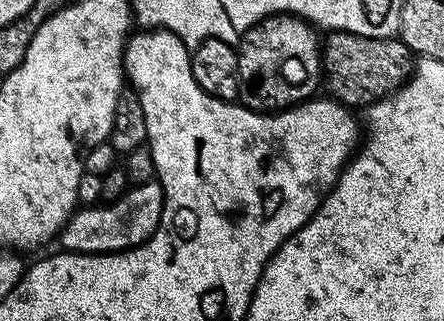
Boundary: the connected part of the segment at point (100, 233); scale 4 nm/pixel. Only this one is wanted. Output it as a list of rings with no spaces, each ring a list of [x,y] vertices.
[[[157,180],[142,182],[139,186],[131,185],[126,193],[122,194],[116,201],[105,204],[90,206],[87,210],[75,209],[70,216],[70,221],[62,230],[60,242],[63,242],[65,249],[80,254],[116,254],[120,250],[130,250],[133,246],[144,244],[156,232],[160,224],[160,216],[164,208],[164,192],[162,184]]]

